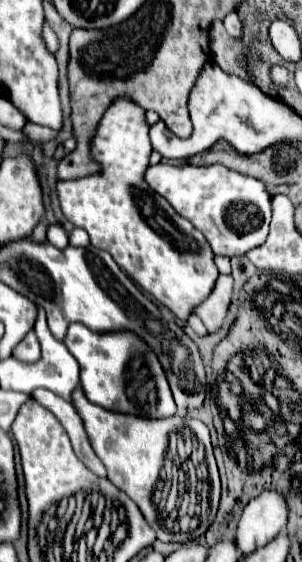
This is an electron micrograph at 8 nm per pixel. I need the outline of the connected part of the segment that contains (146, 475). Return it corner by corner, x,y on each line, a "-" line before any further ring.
82,388
74,390
74,398
70,398
70,404
82,418
84,430
88,434
90,446
94,446
94,452
102,460
102,464
108,470
108,480
124,490
140,508
146,522
158,532
158,538
164,542
172,542
172,534
164,532
158,524
158,512
152,504
152,492
154,484
160,478
160,468
164,466
166,448
168,448
168,434
174,430
174,418
138,418
132,414
118,414
106,408
100,408
84,396

